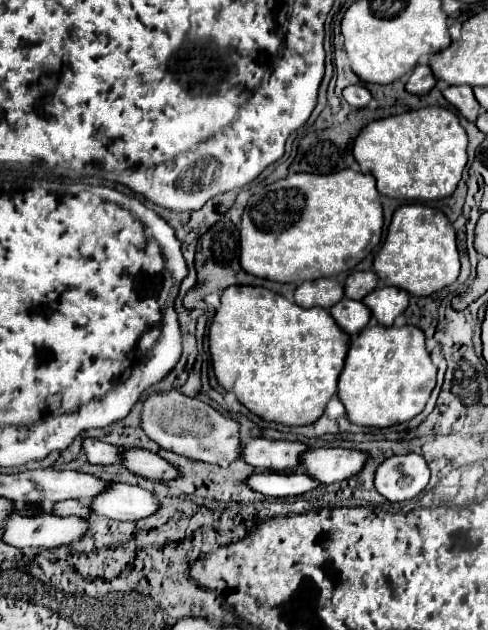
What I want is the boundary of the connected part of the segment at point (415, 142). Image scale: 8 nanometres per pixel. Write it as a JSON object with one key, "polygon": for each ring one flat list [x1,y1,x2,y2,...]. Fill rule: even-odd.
{"polygon":[[425,107,369,123,357,135,353,155,361,171,377,179,381,195,427,203,445,199,457,189,467,165,467,133,453,111]]}

